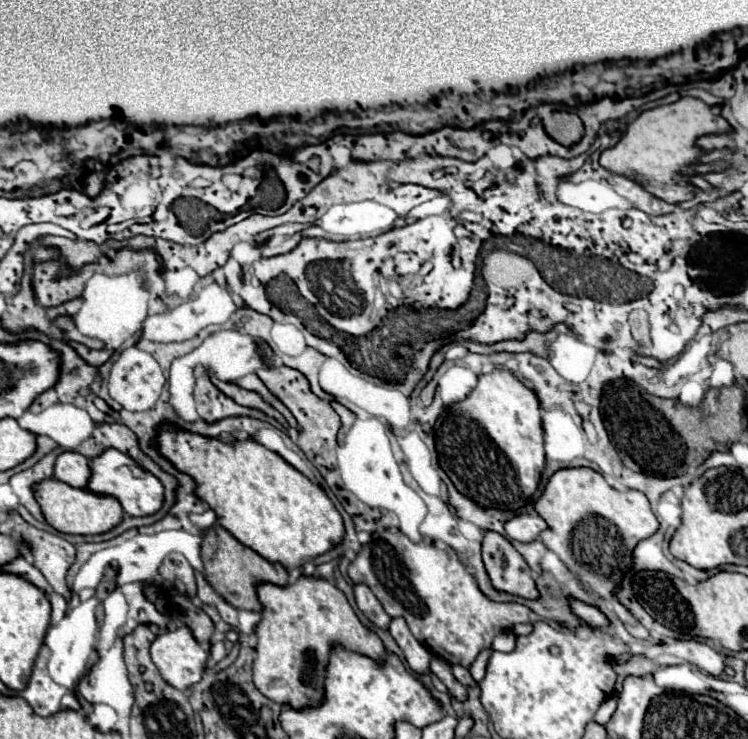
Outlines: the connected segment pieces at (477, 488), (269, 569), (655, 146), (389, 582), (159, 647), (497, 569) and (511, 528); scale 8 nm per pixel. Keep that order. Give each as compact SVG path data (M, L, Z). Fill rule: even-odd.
M495 369L489 375L481 375L471 395L451 407L447 407L435 423L435 449L439 465L453 481L455 489L481 505L483 509L521 511L539 487L545 469L543 429L541 429L541 405L535 393L525 387L515 375L505 369Z
M215 523L211 529L205 531L203 545L201 545L201 559L205 567L205 577L209 585L233 607L247 609L247 611L261 611L261 603L257 599L257 585L273 583L273 585L287 585L287 571L279 563L269 563L253 549L241 545L227 529Z
M683 97L677 103L643 111L633 123L629 123L621 141L601 153L599 163L617 175L639 175L643 177L641 187L645 191L667 203L681 203L693 199L695 195L695 185L689 183L689 177L683 175L681 169L695 165L703 155L703 151L697 147L697 139L703 135L721 135L729 131L731 125L721 115L715 115L707 103L695 97Z
M383 531L375 533L373 539L363 545L361 553L351 561L349 565L349 577L351 581L367 585L375 597L381 601L385 613L389 617L403 617L407 621L407 627L415 635L415 639L427 649L445 659L449 665L463 665L469 667L475 657L483 649L491 649L493 639L501 631L509 631L517 623L529 623L531 611L519 603L493 603L489 601L477 587L477 581L471 573L467 573L465 565L459 561L457 553L449 549L437 549L431 543L413 543L409 541L401 531Z
M187 627L159 635L151 645L151 657L161 677L179 691L201 681L207 661L207 653L199 647Z
M487 531L481 545L485 571L497 591L505 591L525 599L539 599L531 569L509 543L509 539L495 531Z
M523 513L517 515L515 519L511 519L505 525L505 531L509 535L509 539L513 541L521 541L521 543L531 543L535 539L539 539L539 533L547 527L547 523L537 515L537 513Z

